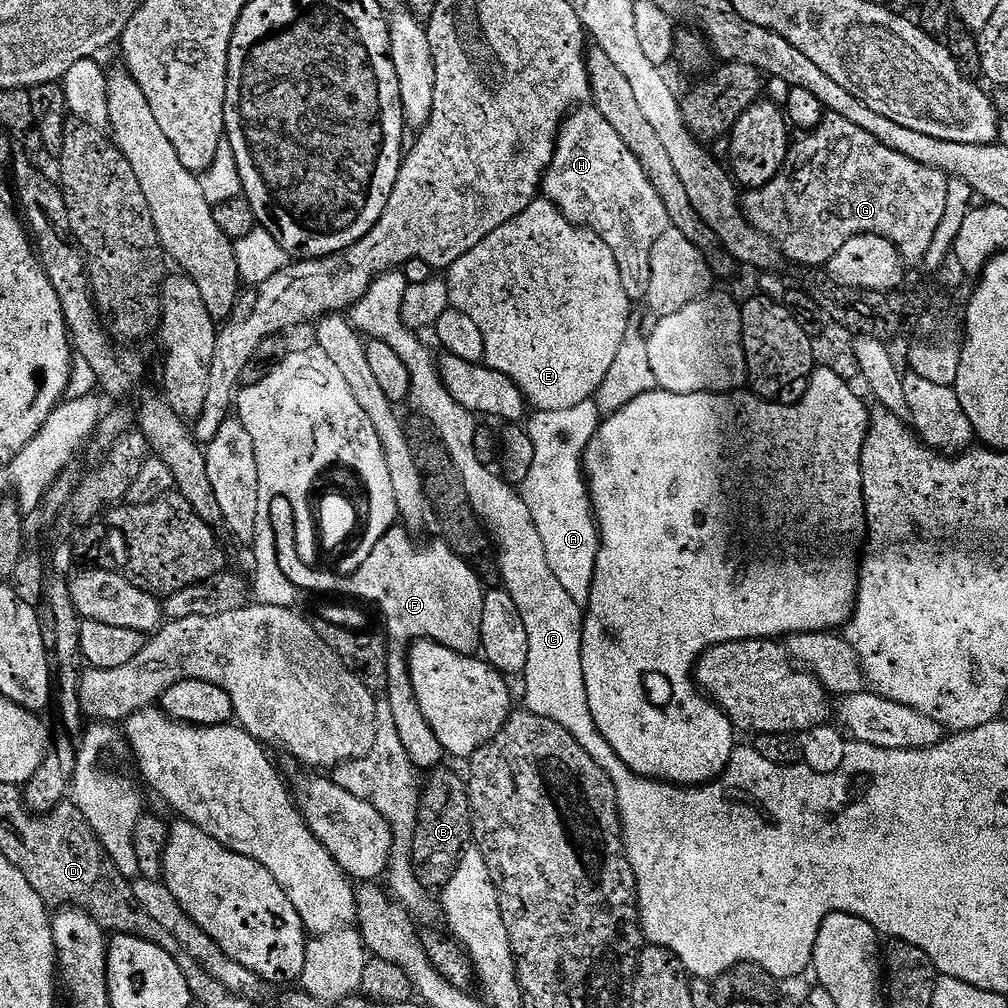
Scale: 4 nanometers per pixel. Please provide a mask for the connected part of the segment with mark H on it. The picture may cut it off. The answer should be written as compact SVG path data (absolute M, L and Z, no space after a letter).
M576 111L560 126L556 133L556 153L544 173L542 185L543 195L572 224L587 228L589 232L598 234L614 250L614 258L618 262L618 270L622 274L622 286L626 286L626 294L634 302L644 302L648 298L650 286L650 254L654 250L654 242L662 238L669 228L666 202L654 190L646 170L642 170L642 162L626 146L626 142L618 136L618 130L606 122L599 112L596 116L579 116Z

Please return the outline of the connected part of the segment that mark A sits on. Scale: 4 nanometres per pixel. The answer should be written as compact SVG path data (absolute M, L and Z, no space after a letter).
M590 399L578 402L578 406L569 406L567 410L536 410L526 420L528 433L534 442L534 462L530 465L530 474L526 474L524 479L522 495L526 506L530 506L530 518L534 518L534 526L538 526L542 546L546 546L546 558L558 582L562 582L562 590L566 590L570 598L574 598L574 602L581 606L587 605L592 593L596 563L600 554L600 526L596 522L596 512L592 508L592 495L588 492L584 471L584 452L600 429L602 419L602 413L596 403L595 399Z

